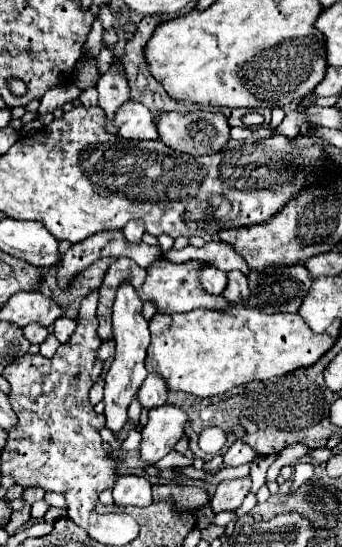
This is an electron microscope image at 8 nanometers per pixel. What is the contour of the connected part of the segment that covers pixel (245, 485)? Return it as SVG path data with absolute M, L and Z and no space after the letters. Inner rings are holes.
M233 479L233 481L221 481L213 493L213 501L209 503L215 513L219 511L237 511L245 499L245 495L251 491L251 479Z

